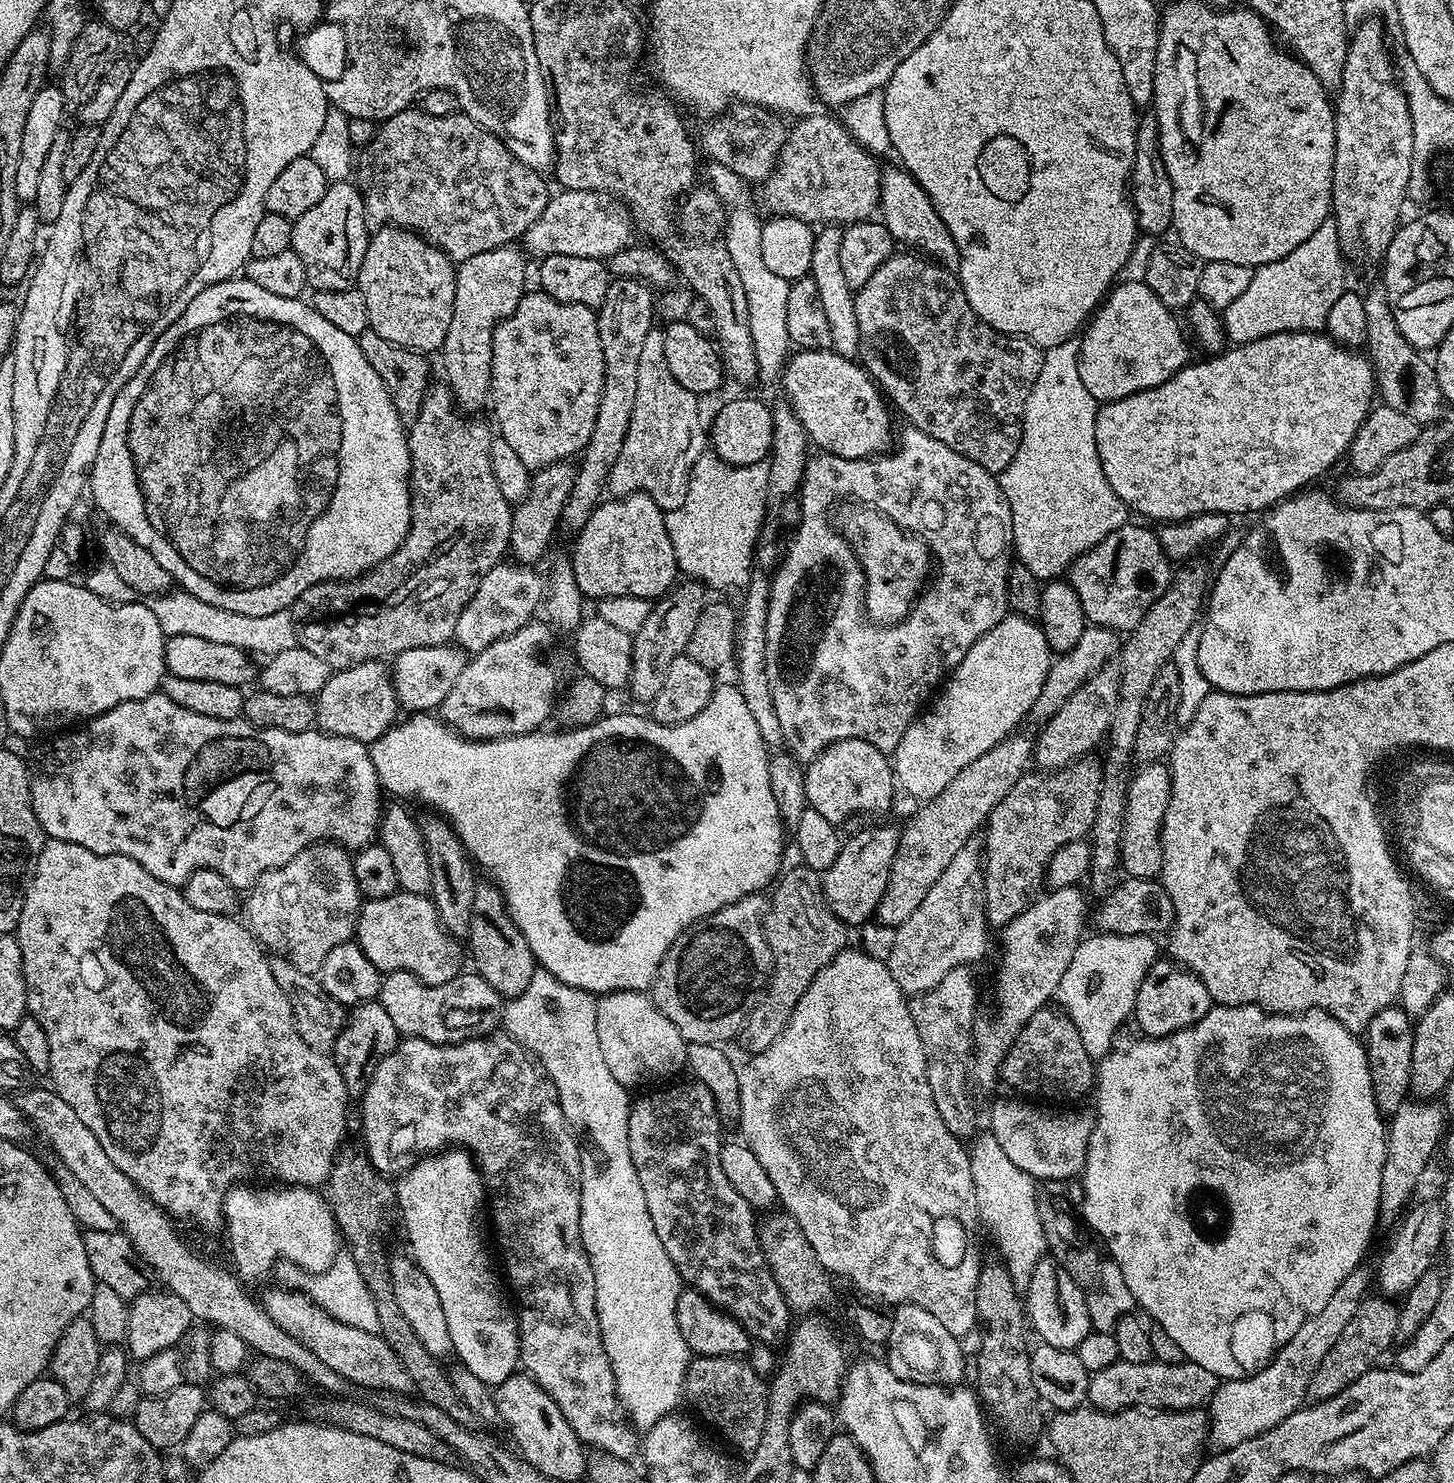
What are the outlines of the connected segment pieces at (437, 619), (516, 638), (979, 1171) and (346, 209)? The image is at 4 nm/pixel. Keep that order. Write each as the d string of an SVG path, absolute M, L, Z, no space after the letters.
M433 383L428 389L426 398L422 402L422 410L418 410L418 418L407 429L408 433L408 453L410 454L410 470L409 475L409 491L412 493L412 521L410 522L410 530L406 534L406 538L402 542L402 546L398 546L398 550L394 550L394 554L390 554L390 558L386 558L382 562L378 562L378 566L374 566L368 572L363 572L360 576L355 576L352 580L323 580L320 584L315 584L307 588L301 596L296 599L290 609L292 621L296 624L296 632L302 632L304 622L306 620L314 620L316 616L310 616L312 612L316 612L322 606L322 600L326 596L326 602L330 608L340 610L346 608L350 602L362 598L362 596L384 596L388 592L392 592L416 566L416 596L414 602L400 606L396 610L392 610L390 616L378 616L374 622L374 636L372 640L348 640L346 642L346 668L361 664L367 660L384 660L385 658L395 658L402 650L414 650L418 646L438 646L439 644L447 644L456 635L456 627L458 626L458 617L461 616L462 610L466 610L466 602L470 602L470 598L474 598L474 590L478 590L482 578L486 578L486 574L490 574L490 570L494 565L501 563L505 559L506 553L509 551L508 542L510 540L510 526L512 525L513 505L508 503L506 498L502 498L502 490L498 490L498 482L494 482L494 470L490 470L490 446L494 439L494 432L488 429L488 424L484 420L476 420L480 418L469 418L458 407L455 400L452 399L452 391L448 389L447 383Z
M536 623L523 624L517 632L504 636L498 642L486 646L486 650L475 653L465 663L462 674L458 674L454 690L450 690L450 694L446 694L441 702L439 719L460 735L473 740L496 740L499 736L521 736L543 729L547 725L544 723L547 722L548 715L551 717L557 707L558 697L565 683L564 664L555 652L557 633L547 623Z
M980 1134L971 1141L970 1174L974 1174L974 1194L979 1223L992 1235L999 1259L1008 1267L1008 1273L1017 1286L1026 1286L1034 1266L1046 1256L1044 1227L1038 1218L1036 1205L1037 1181L1026 1170L1018 1170L1010 1158L1006 1158L998 1138Z
M352 182L329 183L326 194L322 194L322 202L310 206L292 226L291 251L302 258L307 287L318 292L353 287L366 254L369 235L370 224L364 215L364 199L360 197L359 187Z

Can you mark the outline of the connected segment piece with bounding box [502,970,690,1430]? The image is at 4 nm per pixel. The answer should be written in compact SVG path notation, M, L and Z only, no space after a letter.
M537 970L522 994L503 1001L502 1028L524 1047L525 1052L531 1054L538 1061L543 1075L550 1081L554 1095L562 1106L562 1114L567 1118L569 1128L578 1137L580 1145L580 1237L590 1266L594 1270L594 1290L596 1291L596 1309L598 1310L598 1326L602 1334L602 1346L606 1350L606 1354L610 1358L610 1366L614 1370L616 1393L620 1399L621 1408L624 1409L627 1419L637 1429L647 1430L653 1428L664 1416L673 1415L677 1411L676 1403L681 1403L684 1395L684 1375L688 1369L690 1353L686 1346L686 1338L682 1338L682 1330L678 1330L678 1318L676 1317L676 1303L682 1291L682 1281L678 1265L672 1261L670 1254L666 1254L664 1240L658 1238L656 1223L650 1218L648 1199L646 1194L642 1194L642 1182L638 1182L638 1170L634 1170L634 1162L630 1158L630 1142L628 1141L628 1110L630 1107L630 1095L628 1096L628 1094L630 1092L627 1087L614 1080L609 1067L606 1066L605 1059L602 1058L601 1047L598 1044L598 1031L595 1026L596 1006L597 997L593 993L583 992L580 988L568 986L566 982L554 978L554 974Z

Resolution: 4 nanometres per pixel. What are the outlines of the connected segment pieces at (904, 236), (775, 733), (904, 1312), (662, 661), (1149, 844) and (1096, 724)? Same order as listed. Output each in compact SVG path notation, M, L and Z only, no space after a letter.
M903 167L883 169L880 177L880 203L878 205L879 215L882 222L890 230L893 241L900 245L904 240L910 244L926 246L928 252L940 256L943 266L947 269L955 269L960 262L960 251L956 249L954 238L948 230L942 218L938 218L938 210L930 202L926 190L911 176L905 172Z
M759 570L752 572L752 580L749 582L744 596L744 609L738 612L738 635L736 637L736 654L734 657L734 669L736 668L735 683L740 689L742 698L746 698L746 707L754 717L754 723L758 725L758 734L762 734L765 745L769 749L776 750L784 744L782 726L778 726L778 714L774 714L774 698L770 694L770 682L766 678L766 614L768 613L768 599L770 598L770 580L767 575L763 576Z
M915 1303L897 1305L891 1311L890 1338L885 1345L885 1361L891 1373L911 1384L957 1385L964 1374L964 1352L959 1337L950 1334L934 1314Z
M691 578L683 582L677 583L653 603L652 613L632 636L632 669L628 675L626 688L627 691L632 691L632 696L636 700L651 702L658 694L658 690L662 690L666 670L670 670L670 662L685 655L690 634L694 634L694 626L698 626L698 614L702 614L706 603L705 585Z
M1144 762L1140 769L1131 773L1126 794L1126 814L1120 842L1120 868L1131 879L1154 880L1160 875L1162 852L1160 850L1160 827L1164 821L1164 811L1170 800L1172 779L1167 763Z
M1104 666L1091 676L1078 690L1074 690L1066 702L1051 716L1043 721L1040 737L1034 740L1034 764L1040 770L1055 770L1079 760L1081 756L1091 753L1096 743L1108 735L1110 718L1118 702L1119 671L1115 667Z

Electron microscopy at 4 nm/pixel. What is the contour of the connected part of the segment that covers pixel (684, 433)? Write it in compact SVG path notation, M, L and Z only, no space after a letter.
M653 326L646 334L638 362L638 390L634 397L634 414L630 414L630 430L626 430L626 442L622 442L622 454L614 462L614 470L608 479L607 491L613 497L629 496L635 492L645 492L664 512L673 512L682 502L686 502L688 476L694 462L706 452L706 420L700 417L701 401L670 374L666 362L666 338L663 327Z

